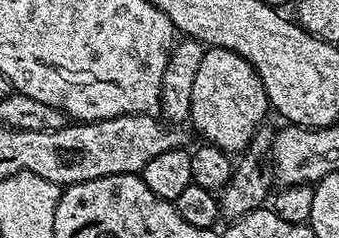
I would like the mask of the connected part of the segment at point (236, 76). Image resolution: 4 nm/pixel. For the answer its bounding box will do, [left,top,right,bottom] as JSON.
[191,48,269,154]

